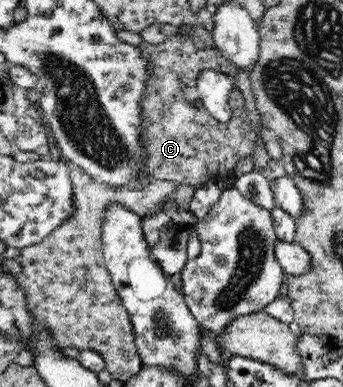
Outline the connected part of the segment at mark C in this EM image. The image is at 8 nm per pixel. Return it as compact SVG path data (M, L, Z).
M180 32L170 35L162 44L153 45L142 41L138 47L142 54L146 54L146 58L150 58L150 62L154 62L154 78L150 78L150 86L145 86L146 102L142 102L141 108L141 118L146 118L146 130L141 130L141 135L142 138L146 138L146 150L150 150L150 158L145 158L145 174L150 174L149 178L152 181L171 180L177 185L191 184L196 188L208 181L230 178L234 166L253 151L256 133L251 130L251 120L245 107L245 100L239 88L235 88L235 84L231 92L233 109L231 120L220 122L205 109L198 97L197 78L206 69L214 69L234 77L235 82L238 72L236 65L226 59L217 48L196 49L190 37Z

